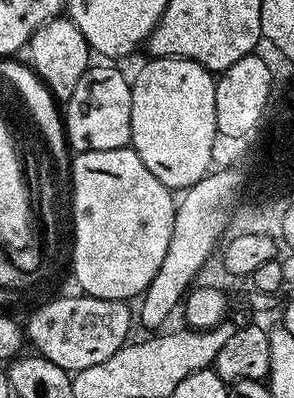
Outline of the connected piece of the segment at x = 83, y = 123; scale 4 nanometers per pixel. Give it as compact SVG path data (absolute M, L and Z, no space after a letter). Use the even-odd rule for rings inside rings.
M104 64L84 71L63 109L63 126L73 153L118 150L129 147L132 139L132 85L129 77Z

